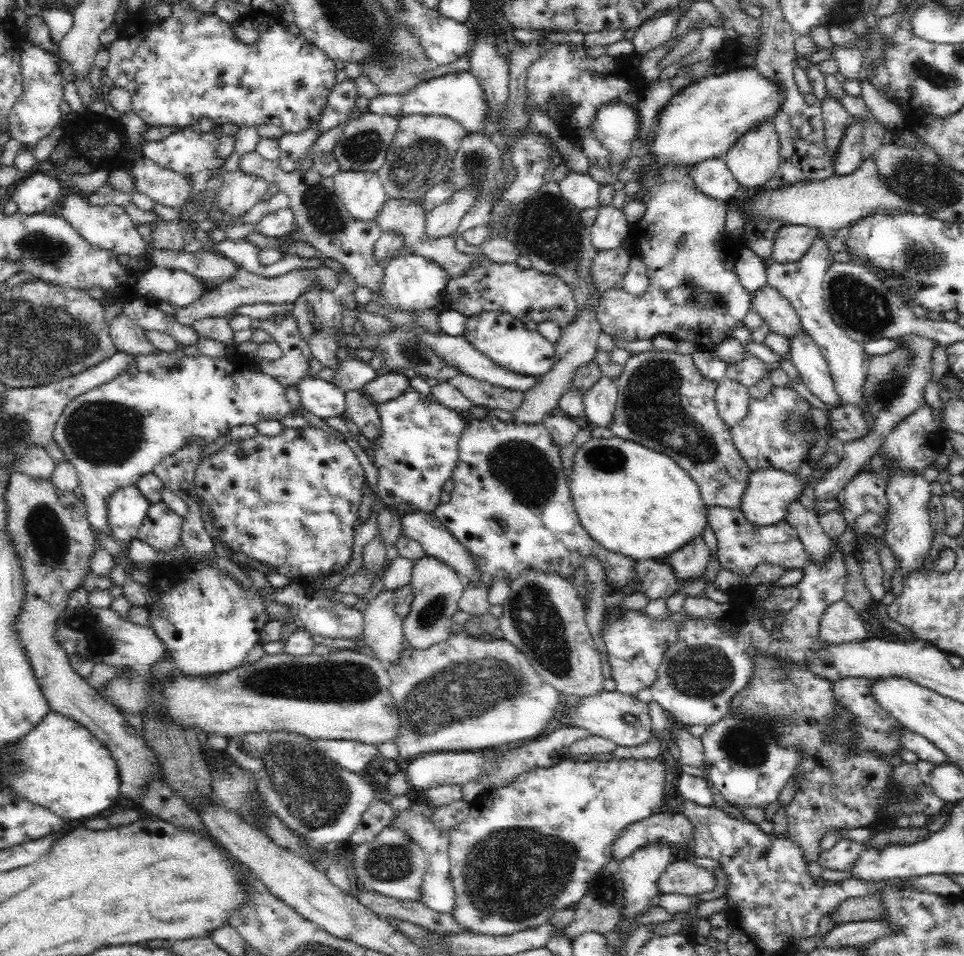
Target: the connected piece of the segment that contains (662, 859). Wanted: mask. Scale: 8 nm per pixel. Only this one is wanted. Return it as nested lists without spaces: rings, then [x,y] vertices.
[[[652,843],[620,861],[619,871],[625,890],[623,918],[634,919],[646,910],[650,898],[659,892],[659,876],[677,856],[668,843]]]

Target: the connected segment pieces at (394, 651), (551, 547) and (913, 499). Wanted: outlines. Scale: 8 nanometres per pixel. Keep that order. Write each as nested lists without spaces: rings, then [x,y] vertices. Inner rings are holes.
[[[379,588],[373,594],[372,603],[361,612],[361,638],[366,646],[374,650],[375,658],[386,667],[390,662],[394,664],[400,660],[400,652],[406,648],[403,647],[403,620],[394,608],[394,591]]]
[[[490,416],[483,421],[472,420],[461,433],[461,437],[459,438],[459,450],[456,470],[452,473],[452,480],[454,480],[456,486],[454,486],[454,490],[451,492],[452,496],[450,496],[450,501],[438,505],[432,514],[435,518],[440,520],[441,524],[444,524],[444,527],[455,537],[455,540],[463,545],[470,553],[471,559],[478,565],[479,576],[482,576],[482,584],[488,586],[488,589],[491,588],[495,582],[500,580],[504,580],[509,585],[527,569],[555,573],[561,577],[568,578],[576,572],[578,568],[583,567],[584,561],[590,556],[597,558],[600,564],[608,569],[608,580],[612,581],[612,584],[623,587],[628,584],[629,580],[632,580],[633,564],[636,564],[636,561],[630,557],[614,554],[614,552],[610,552],[605,548],[600,548],[600,544],[594,542],[581,526],[571,500],[568,474],[566,469],[564,469],[561,458],[561,447],[554,442],[552,435],[541,422],[534,424],[514,424],[508,421],[501,421],[496,416]]]
[[[895,471],[887,481],[886,498],[888,502],[887,524],[883,541],[890,546],[904,574],[910,574],[923,566],[930,550],[934,532],[930,525],[928,502],[931,496],[931,483],[923,474],[908,474]]]

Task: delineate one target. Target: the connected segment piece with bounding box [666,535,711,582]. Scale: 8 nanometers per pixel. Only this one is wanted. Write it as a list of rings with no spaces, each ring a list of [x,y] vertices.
[[[699,535],[688,546],[684,546],[684,548],[668,555],[666,562],[675,571],[677,580],[687,582],[698,578],[698,576],[703,576],[710,554],[710,548],[706,545],[704,538]]]

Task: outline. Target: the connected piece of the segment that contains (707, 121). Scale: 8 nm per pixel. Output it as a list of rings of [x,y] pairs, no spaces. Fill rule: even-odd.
[[[731,67],[720,74],[712,74],[696,81],[693,85],[679,90],[666,104],[660,116],[657,116],[657,125],[652,142],[653,158],[664,166],[694,167],[703,160],[718,158],[728,152],[737,139],[748,133],[754,126],[764,121],[773,121],[776,114],[782,110],[781,104],[785,101],[785,90],[779,82],[771,82],[762,76],[755,67],[735,68]]]

